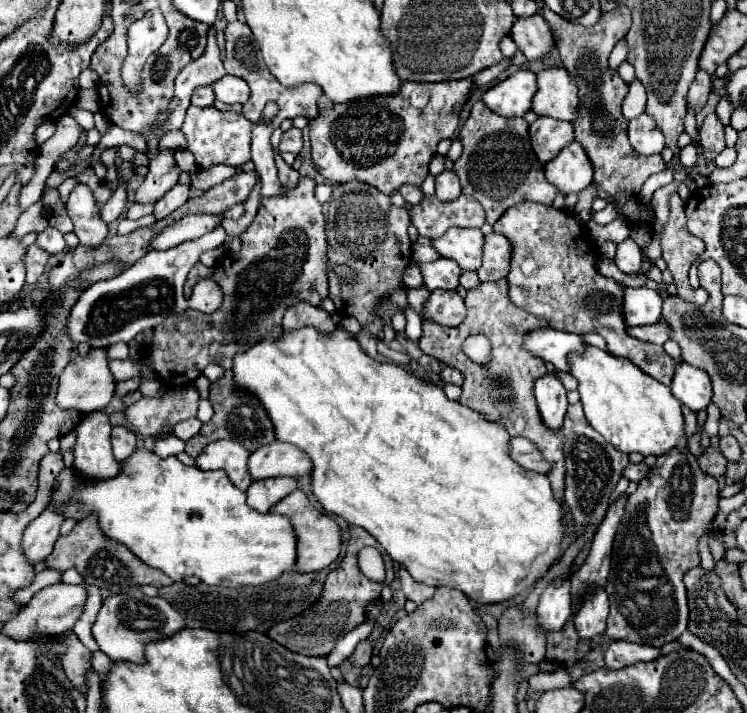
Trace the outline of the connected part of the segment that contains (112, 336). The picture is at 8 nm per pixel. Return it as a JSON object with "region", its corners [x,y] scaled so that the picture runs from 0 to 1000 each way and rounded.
{"region":[[[290,317],[277,331],[245,339],[224,353],[197,353],[186,367],[165,379],[159,387],[119,401],[95,435],[90,468],[98,474],[98,480],[116,480],[124,488],[143,488],[154,480],[175,480],[186,466],[240,443],[253,432],[245,415],[250,381],[266,367],[269,353],[296,345],[299,337],[301,323],[299,317]]]}

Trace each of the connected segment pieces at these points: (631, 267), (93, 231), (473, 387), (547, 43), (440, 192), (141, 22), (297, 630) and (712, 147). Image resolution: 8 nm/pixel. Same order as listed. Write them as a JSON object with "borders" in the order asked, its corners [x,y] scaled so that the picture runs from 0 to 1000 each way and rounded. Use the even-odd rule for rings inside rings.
{"borders":[[[[839,334],[837,339],[826,342],[826,348],[829,348],[829,379],[837,384],[858,381],[861,365],[855,356],[855,345],[847,339],[847,334]]],[[[103,258],[90,278],[90,297],[98,309],[99,323],[107,342],[127,348],[135,345],[145,330],[143,314],[127,292],[122,266],[114,258]]],[[[663,393],[663,396],[644,396],[641,404],[628,407],[622,415],[625,426],[625,446],[620,454],[612,460],[596,460],[588,457],[585,452],[566,449],[566,471],[561,477],[561,488],[566,496],[574,496],[585,502],[588,508],[606,513],[620,522],[622,536],[620,536],[620,553],[614,564],[620,569],[628,569],[639,578],[647,581],[655,592],[668,592],[684,612],[700,612],[711,617],[738,648],[738,659],[732,662],[732,670],[740,684],[740,696],[746,704],[754,707],[754,670],[756,670],[756,642],[754,642],[754,609],[751,603],[738,606],[727,597],[719,575],[719,564],[714,555],[714,539],[716,530],[724,530],[732,525],[730,508],[708,494],[700,491],[700,468],[705,463],[727,460],[732,457],[730,449],[692,432],[681,415],[679,415],[679,393]],[[631,468],[647,468],[657,480],[657,502],[649,513],[633,508],[622,494],[620,494],[620,480]]],[[[714,20],[711,25],[692,25],[684,39],[684,53],[705,79],[705,84],[730,79],[740,65],[738,39],[724,20]]],[[[593,238],[590,244],[582,247],[582,272],[588,281],[598,283],[606,281],[617,272],[617,261],[614,261],[614,250],[606,238]]],[[[206,13],[181,29],[171,45],[171,76],[166,84],[163,112],[173,123],[183,123],[194,84],[221,59],[225,38],[216,14]]],[[[467,738],[467,749],[470,749],[470,755],[465,763],[465,777],[456,785],[456,791],[438,805],[435,819],[432,819],[432,833],[427,836],[422,850],[416,850],[416,856],[408,856],[406,861],[400,861],[395,867],[387,867],[384,872],[373,872],[373,875],[363,878],[363,886],[357,886],[368,900],[387,909],[390,914],[398,914],[406,920],[438,920],[454,895],[459,895],[465,886],[470,886],[483,872],[489,872],[491,850],[510,839],[510,819],[497,816],[491,808],[483,805],[483,799],[478,794],[478,777],[483,769],[502,766],[510,774],[513,788],[515,788],[515,799],[518,799],[515,816],[523,819],[529,811],[526,785],[515,777],[510,763],[491,743],[486,743],[481,738]]],[[[952,157],[938,180],[936,180],[936,188],[938,188],[938,205],[941,205],[941,219],[954,224],[968,208],[971,208],[971,194],[968,194],[968,174],[963,168],[963,163],[957,157]]]]}

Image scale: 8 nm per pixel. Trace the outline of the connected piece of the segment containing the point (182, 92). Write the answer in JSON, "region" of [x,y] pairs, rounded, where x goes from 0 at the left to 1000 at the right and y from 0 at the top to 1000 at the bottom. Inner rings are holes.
{"region":[[[282,39],[280,42],[277,73],[240,101],[240,107],[234,112],[234,137],[240,143],[250,143],[253,146],[253,137],[258,135],[261,123],[280,121],[288,112],[293,112],[299,104],[301,104],[301,95],[299,95],[299,87],[293,81],[288,42]]]}

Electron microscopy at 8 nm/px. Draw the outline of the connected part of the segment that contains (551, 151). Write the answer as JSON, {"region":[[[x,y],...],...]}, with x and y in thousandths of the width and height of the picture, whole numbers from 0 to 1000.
{"region":[[[722,163],[708,177],[708,191],[724,230],[735,227],[751,208],[756,208],[762,199],[770,196],[764,171],[754,171],[732,163]]]}

